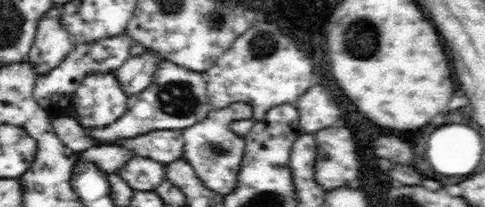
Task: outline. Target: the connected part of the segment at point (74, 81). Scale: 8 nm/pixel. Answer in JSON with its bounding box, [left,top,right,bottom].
[34,32,130,119]

